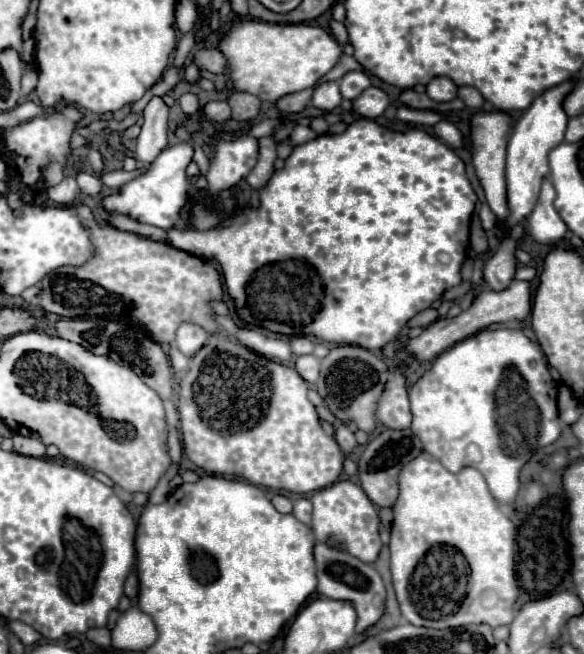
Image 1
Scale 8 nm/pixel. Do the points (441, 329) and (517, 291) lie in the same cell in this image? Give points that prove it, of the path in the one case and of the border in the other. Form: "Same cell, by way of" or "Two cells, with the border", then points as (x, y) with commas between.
Same cell, by way of (455, 328), (514, 310)

